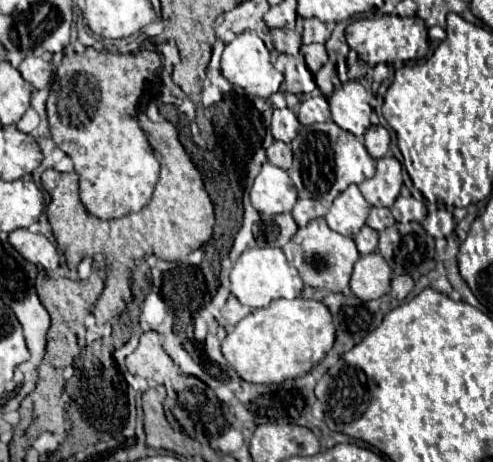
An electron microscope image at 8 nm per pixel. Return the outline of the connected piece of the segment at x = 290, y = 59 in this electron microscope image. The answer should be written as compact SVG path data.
M279 53L284 55L283 61L286 62L284 67L284 83L280 85L282 93L294 93L294 95L306 94L314 91L317 88L315 81L315 74L308 69L306 59L302 53L298 53L296 57L286 55L286 53Z

